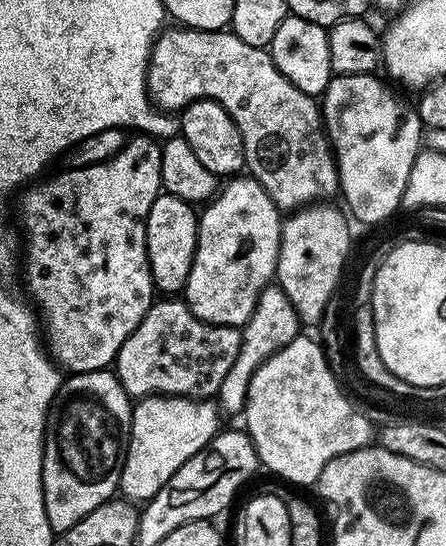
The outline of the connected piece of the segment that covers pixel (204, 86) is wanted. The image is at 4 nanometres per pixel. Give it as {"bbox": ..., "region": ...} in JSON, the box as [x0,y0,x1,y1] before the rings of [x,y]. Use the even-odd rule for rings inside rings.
{"bbox":[148,28,340,212],"region":[[[175,28],[176,30],[165,29],[152,44],[152,55],[148,58],[148,97],[159,109],[165,112],[180,112],[191,102],[201,102],[202,99],[216,102],[230,117],[242,136],[244,145],[244,165],[251,177],[258,179],[264,185],[264,191],[270,196],[270,200],[281,211],[291,212],[305,206],[323,203],[325,200],[332,200],[337,197],[340,190],[340,178],[337,170],[336,155],[333,154],[333,147],[330,145],[329,135],[325,131],[325,123],[321,115],[321,107],[313,95],[302,92],[274,64],[271,53],[265,47],[246,44],[237,34],[231,32],[213,32],[210,30],[194,30],[191,28]]]}

